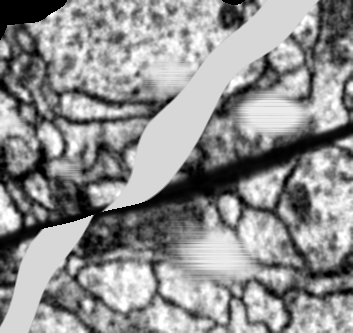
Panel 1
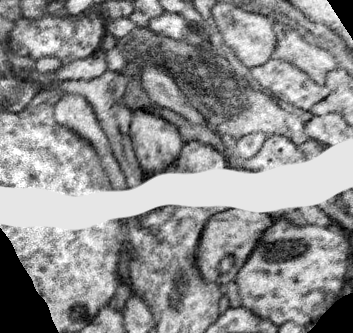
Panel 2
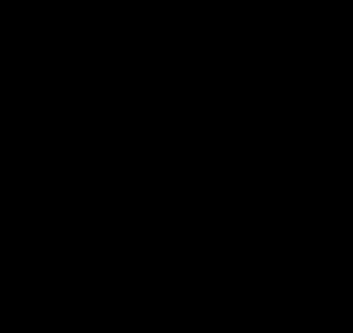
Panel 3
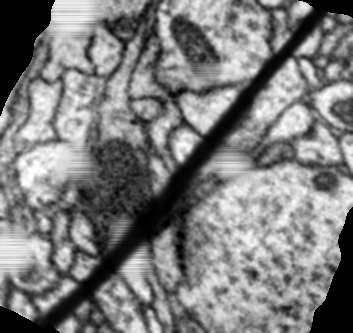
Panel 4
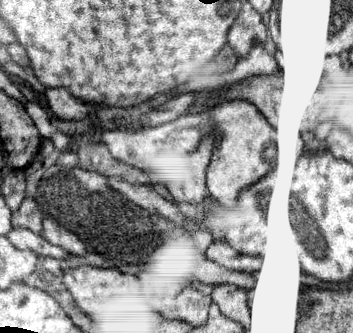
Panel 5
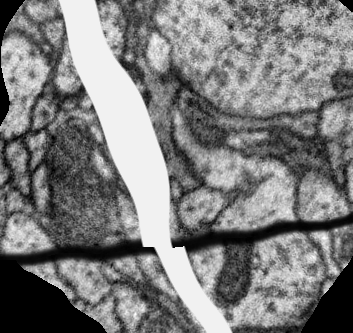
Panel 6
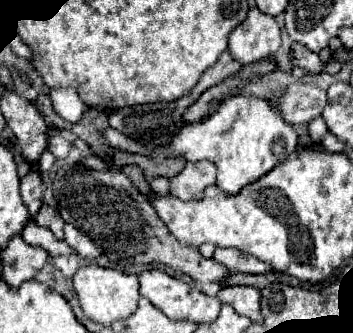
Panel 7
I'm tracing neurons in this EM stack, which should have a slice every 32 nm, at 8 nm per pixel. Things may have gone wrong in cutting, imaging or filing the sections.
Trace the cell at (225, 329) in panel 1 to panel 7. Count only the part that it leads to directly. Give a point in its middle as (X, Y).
(228, 331)

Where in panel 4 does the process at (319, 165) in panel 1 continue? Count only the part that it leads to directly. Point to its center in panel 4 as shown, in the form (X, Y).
(207, 30)

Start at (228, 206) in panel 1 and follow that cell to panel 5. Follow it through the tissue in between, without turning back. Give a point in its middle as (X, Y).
(202, 241)

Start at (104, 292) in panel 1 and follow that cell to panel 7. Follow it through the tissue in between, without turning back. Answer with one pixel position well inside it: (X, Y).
(108, 295)

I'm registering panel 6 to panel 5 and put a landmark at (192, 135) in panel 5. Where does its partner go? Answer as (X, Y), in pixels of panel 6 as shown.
(236, 174)

